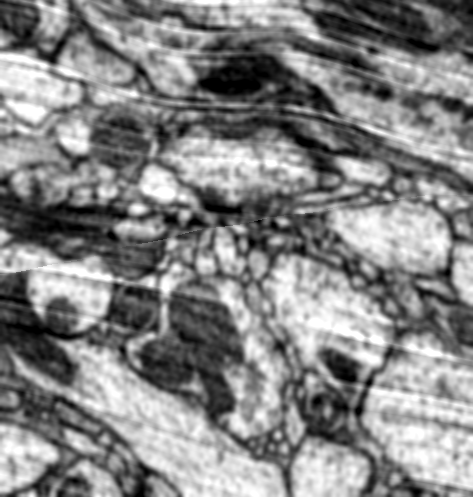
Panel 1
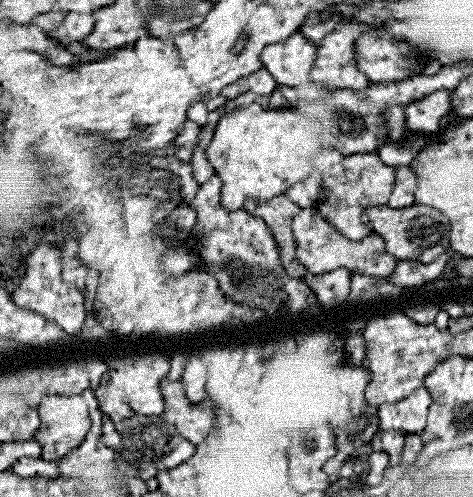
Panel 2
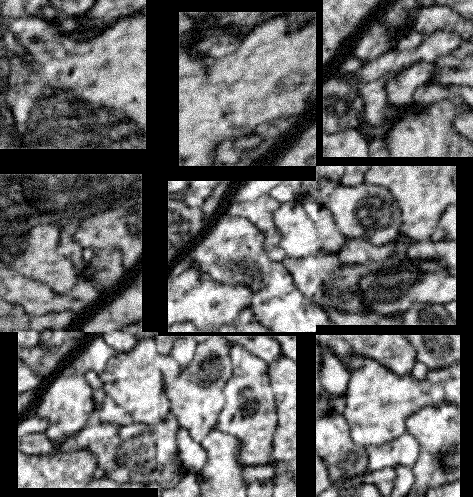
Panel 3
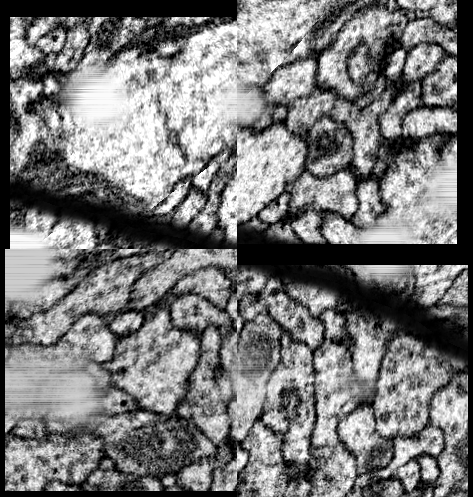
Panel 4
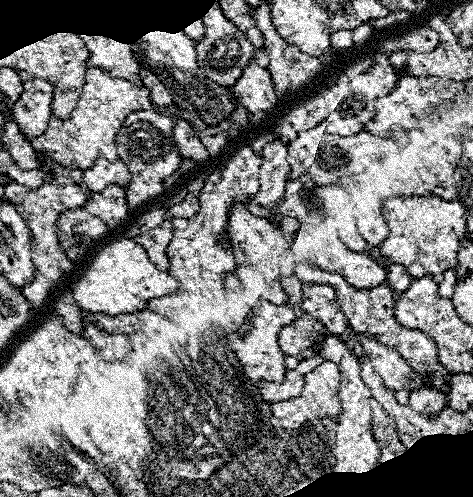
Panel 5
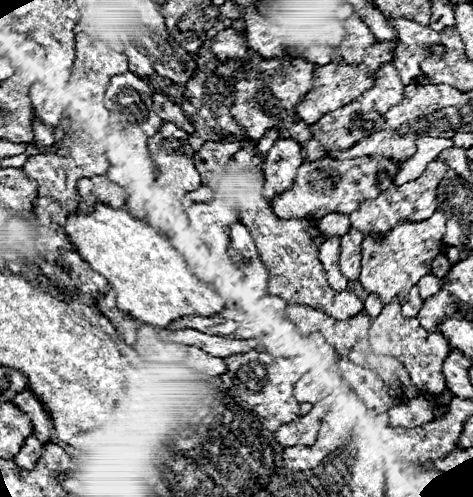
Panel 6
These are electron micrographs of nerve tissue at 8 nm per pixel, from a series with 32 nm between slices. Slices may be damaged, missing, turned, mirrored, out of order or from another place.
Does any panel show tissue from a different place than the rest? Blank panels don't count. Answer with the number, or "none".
1

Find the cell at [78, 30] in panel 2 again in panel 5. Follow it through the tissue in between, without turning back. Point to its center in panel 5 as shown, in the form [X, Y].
[82, 496]

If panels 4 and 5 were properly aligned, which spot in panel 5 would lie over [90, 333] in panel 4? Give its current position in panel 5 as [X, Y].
[414, 304]

